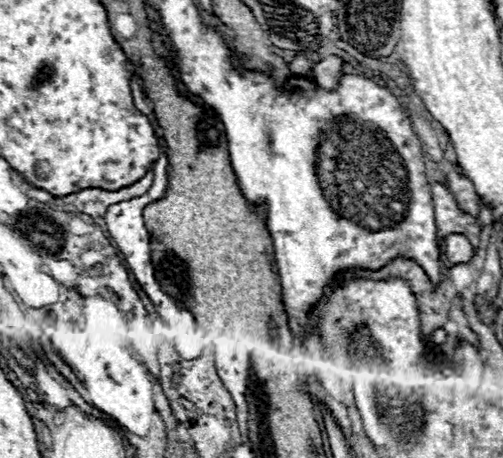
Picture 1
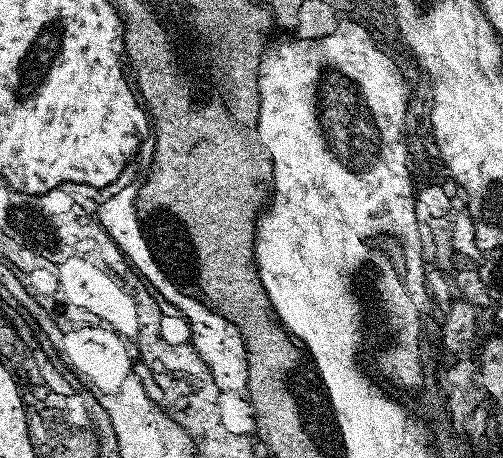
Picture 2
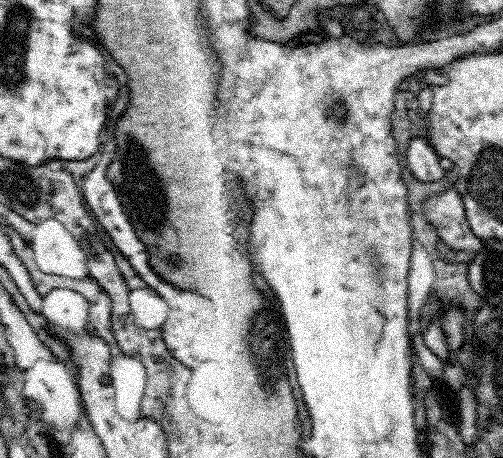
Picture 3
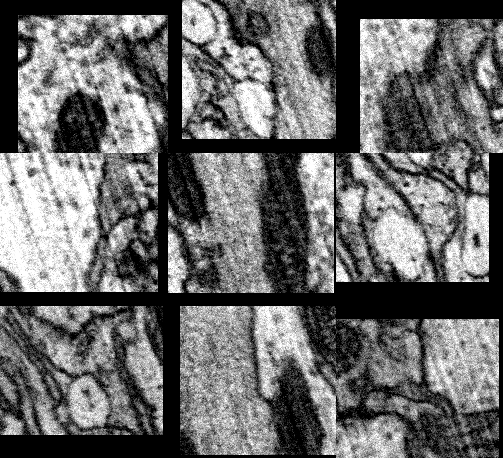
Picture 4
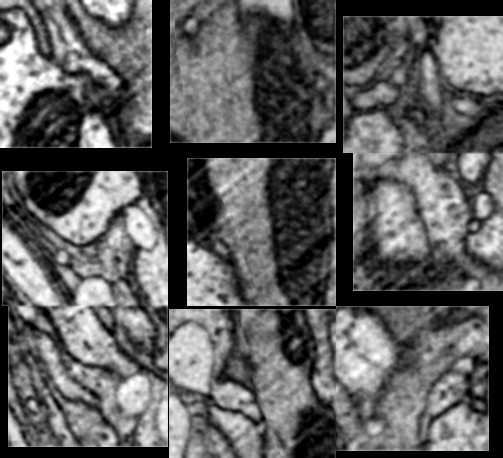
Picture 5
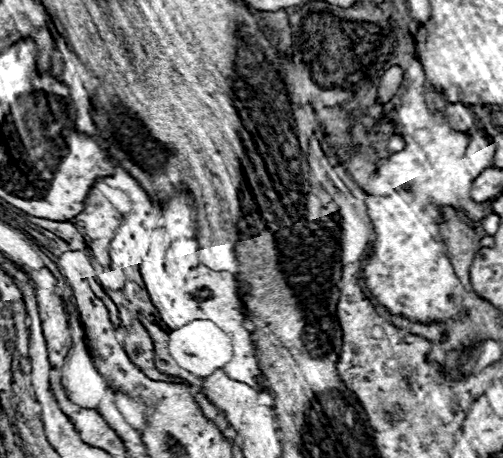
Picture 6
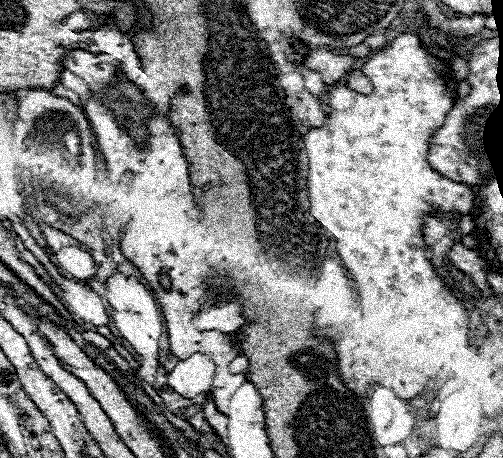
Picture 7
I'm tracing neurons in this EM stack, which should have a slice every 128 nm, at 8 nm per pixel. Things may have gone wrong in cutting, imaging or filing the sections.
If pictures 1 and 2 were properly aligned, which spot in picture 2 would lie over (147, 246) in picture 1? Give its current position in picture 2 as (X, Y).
(145, 234)

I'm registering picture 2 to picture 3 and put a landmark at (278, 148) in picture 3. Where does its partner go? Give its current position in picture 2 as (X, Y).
(293, 162)

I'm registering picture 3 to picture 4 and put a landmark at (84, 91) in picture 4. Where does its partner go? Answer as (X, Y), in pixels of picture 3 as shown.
(18, 57)

